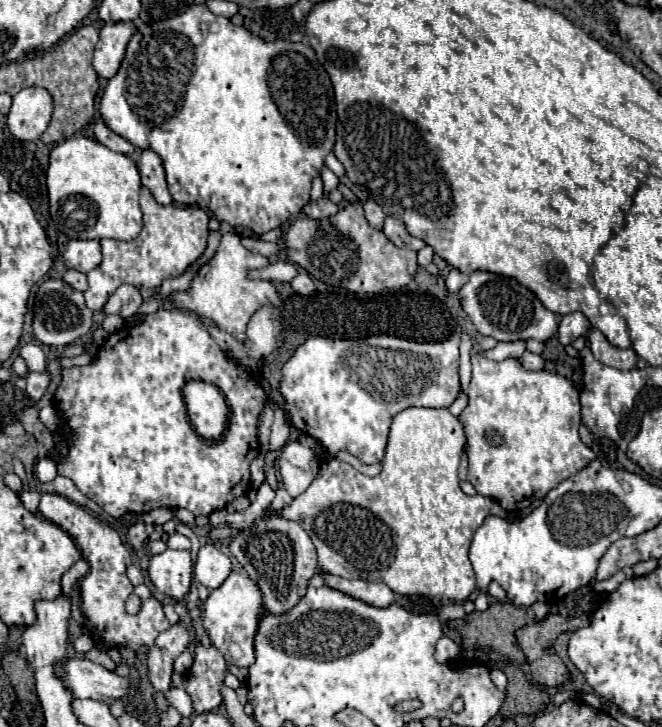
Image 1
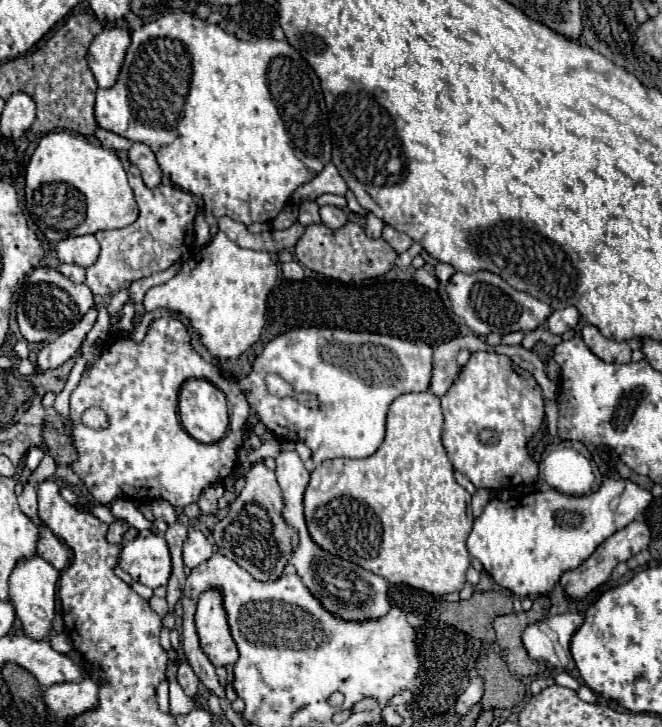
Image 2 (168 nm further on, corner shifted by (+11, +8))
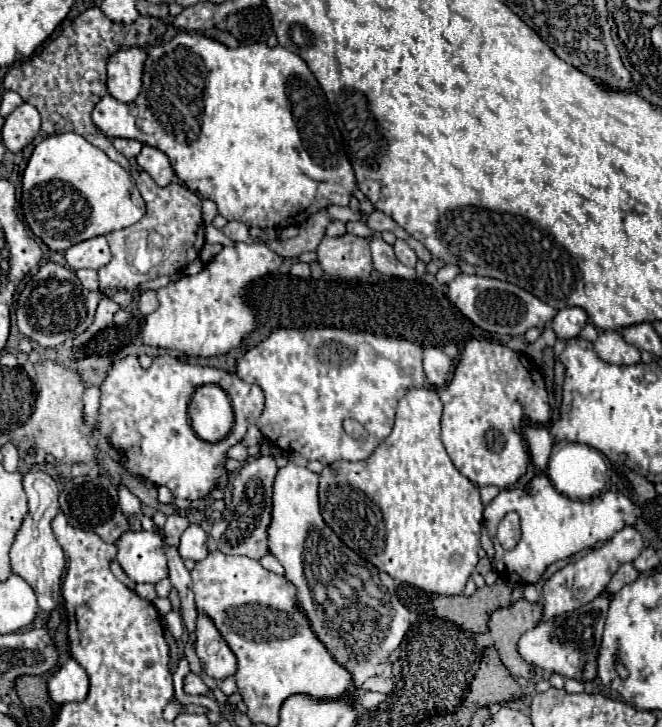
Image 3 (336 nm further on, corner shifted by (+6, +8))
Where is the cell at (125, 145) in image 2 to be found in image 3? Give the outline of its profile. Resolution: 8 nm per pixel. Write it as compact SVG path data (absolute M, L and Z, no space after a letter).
M114 138L112 144L114 144L114 148L116 148L118 152L122 152L126 158L136 158L138 152L142 150L142 142L138 142L138 140L122 140L122 138Z

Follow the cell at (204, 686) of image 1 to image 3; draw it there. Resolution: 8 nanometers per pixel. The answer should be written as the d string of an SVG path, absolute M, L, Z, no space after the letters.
M190 672L186 678L184 678L184 692L186 694L208 694L210 692L210 688L202 682L202 678L198 676L198 674L194 674L194 672Z

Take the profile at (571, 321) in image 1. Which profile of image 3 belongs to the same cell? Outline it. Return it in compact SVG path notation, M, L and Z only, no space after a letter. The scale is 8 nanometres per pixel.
M572 306L572 308L562 308L554 318L552 318L552 330L556 332L558 338L570 340L576 338L580 334L580 330L584 328L588 316L582 308Z

